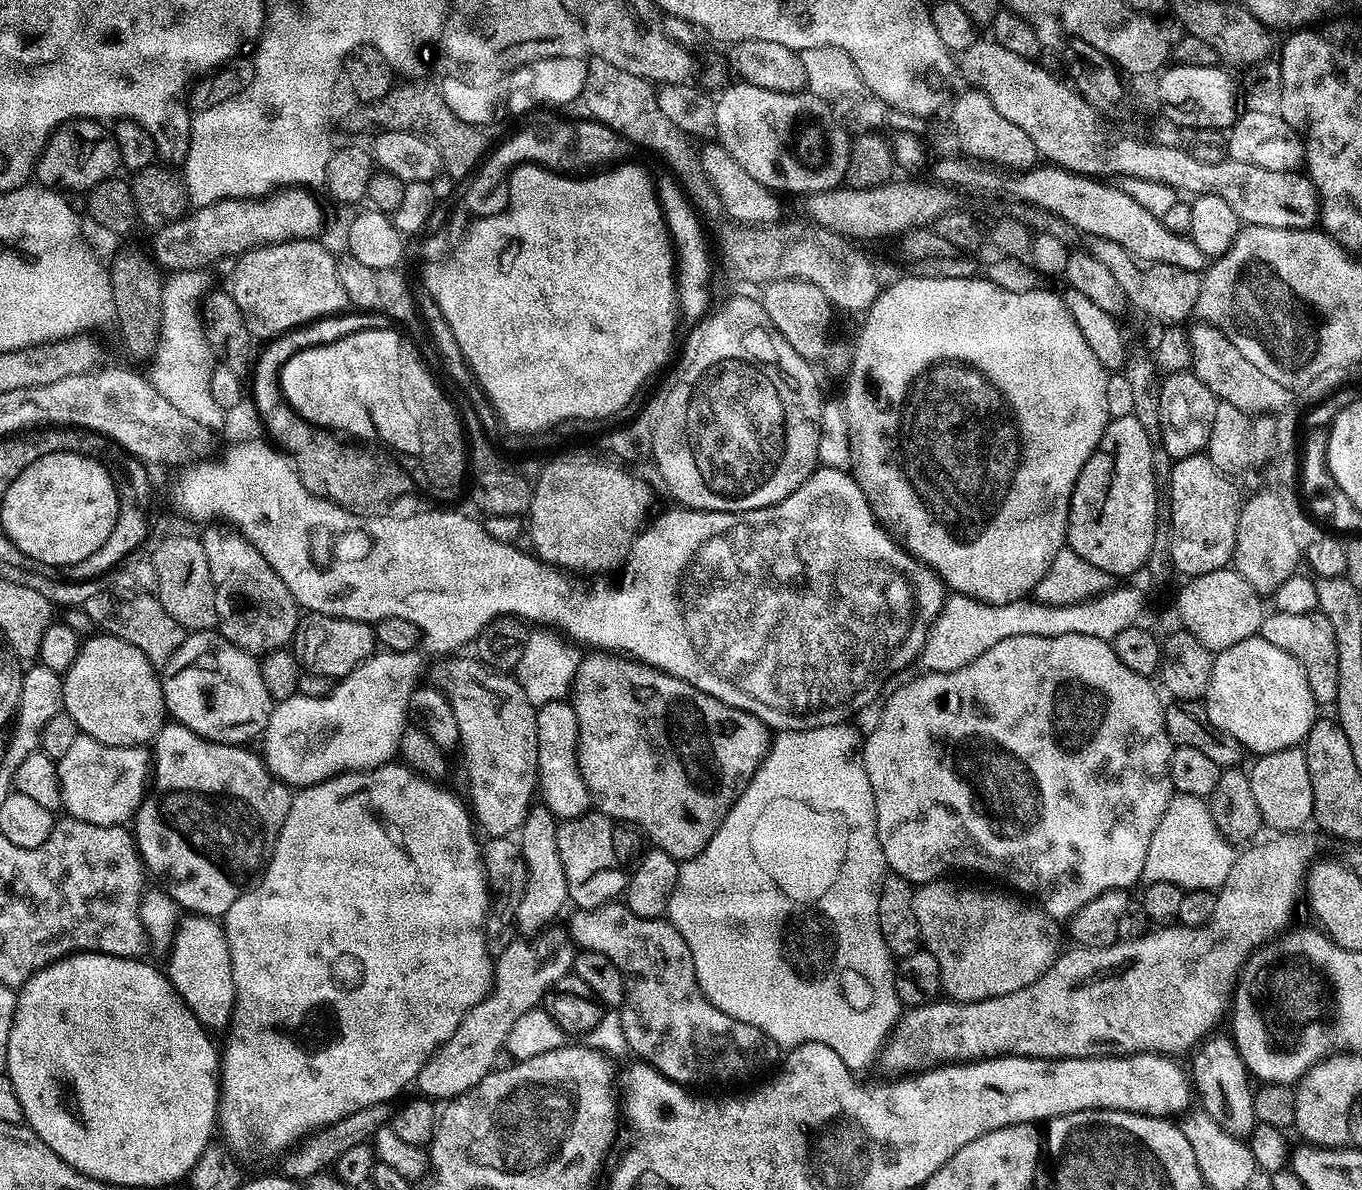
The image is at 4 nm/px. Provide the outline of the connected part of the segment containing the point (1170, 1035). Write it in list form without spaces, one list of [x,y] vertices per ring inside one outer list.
[[[1280,834],[1272,838],[1276,840],[1268,840],[1265,844],[1256,842],[1245,847],[1237,855],[1230,874],[1226,874],[1226,882],[1216,892],[1214,914],[1208,924],[1203,924],[1197,928],[1160,926],[1155,930],[1149,930],[1144,936],[1139,936],[1133,940],[1122,940],[1105,948],[1072,946],[1069,952],[1068,949],[1061,951],[1055,962],[1046,970],[1046,974],[1042,974],[1042,978],[1030,982],[1030,986],[1022,986],[1022,990],[1014,990],[1014,994],[1002,994],[998,998],[986,998],[982,1002],[970,1002],[969,1004],[961,1004],[951,998],[941,998],[935,1004],[908,1008],[896,1021],[895,1028],[892,1029],[892,1035],[882,1053],[883,1063],[888,1063],[892,1068],[904,1068],[900,1070],[912,1072],[943,1062],[975,1062],[994,1056],[1034,1056],[1039,1060],[1069,1060],[1070,1058],[1094,1058],[1095,1056],[1133,1056],[1135,1052],[1177,1054],[1176,1052],[1186,1051],[1185,1053],[1187,1053],[1189,1050],[1195,1049],[1203,1036],[1212,1030],[1208,1028],[1214,1027],[1223,1016],[1225,1019],[1230,1008],[1236,976],[1249,953],[1279,933],[1287,925],[1284,923],[1292,916],[1292,888],[1298,887],[1299,884],[1301,887],[1306,876],[1306,863],[1304,864],[1304,862],[1308,852],[1304,849],[1304,844],[1299,840],[1300,838],[1296,834]]]

